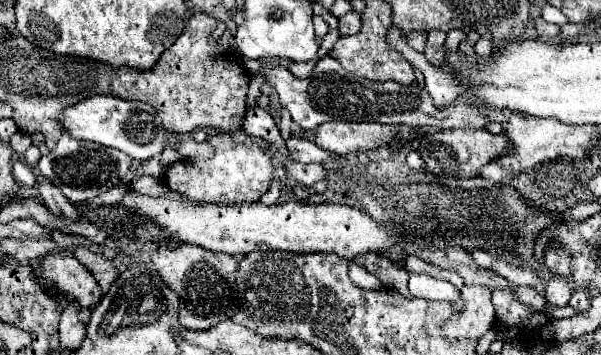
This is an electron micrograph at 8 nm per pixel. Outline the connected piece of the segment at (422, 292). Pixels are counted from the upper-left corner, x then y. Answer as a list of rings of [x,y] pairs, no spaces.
[[[411,273],[409,275],[409,291],[413,297],[433,299],[433,301],[449,301],[461,307],[461,297],[455,285],[445,279],[433,279],[427,273]]]

